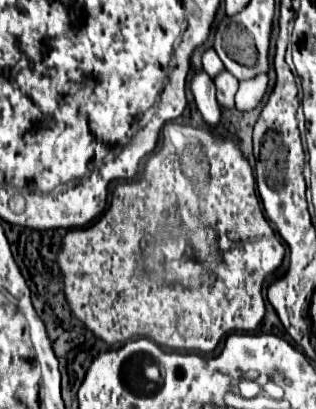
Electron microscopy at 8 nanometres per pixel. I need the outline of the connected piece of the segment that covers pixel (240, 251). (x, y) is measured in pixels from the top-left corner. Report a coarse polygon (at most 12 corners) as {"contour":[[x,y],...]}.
{"contour":[[164,126],[57,257],[105,343],[209,353],[286,248],[237,143]]}

